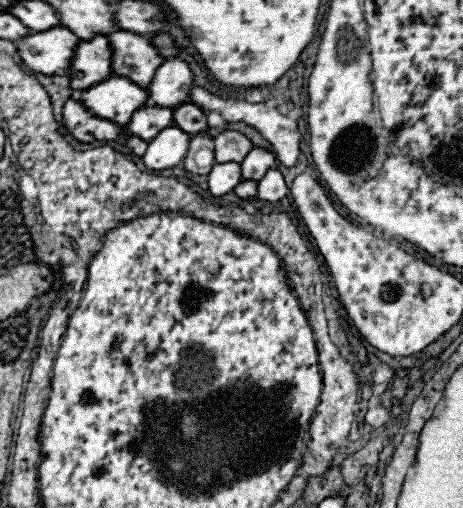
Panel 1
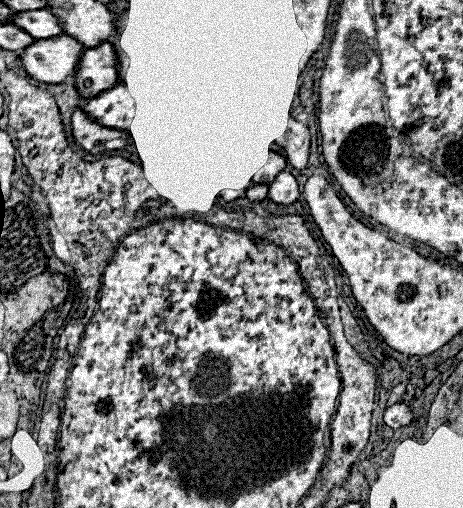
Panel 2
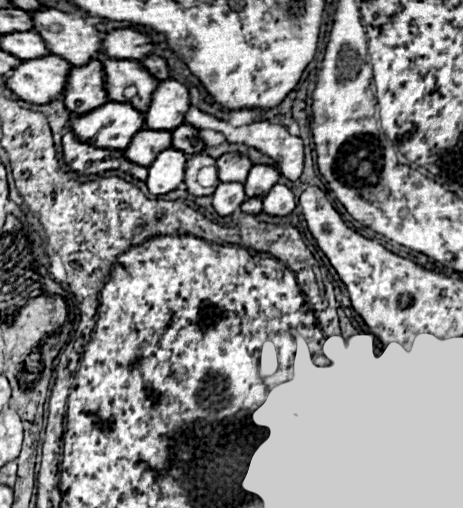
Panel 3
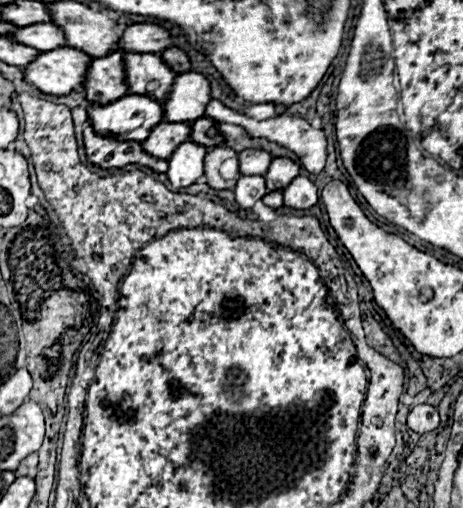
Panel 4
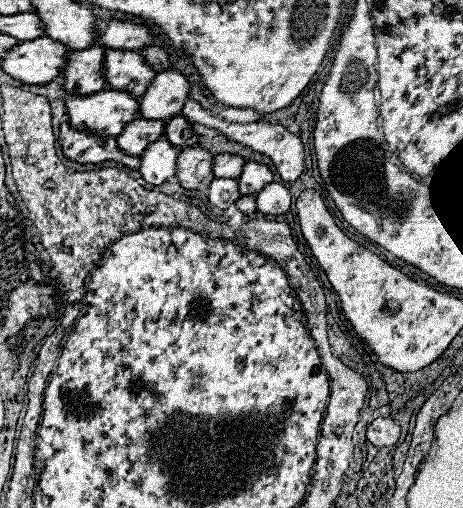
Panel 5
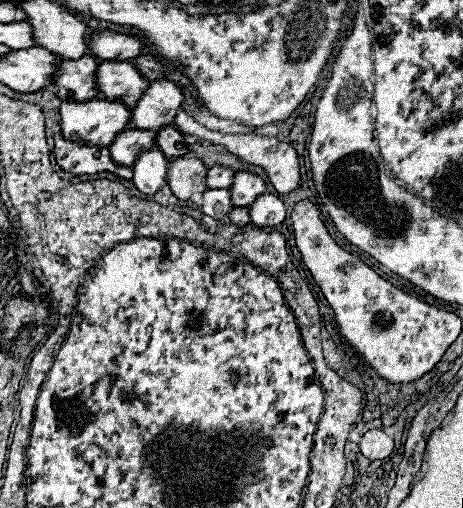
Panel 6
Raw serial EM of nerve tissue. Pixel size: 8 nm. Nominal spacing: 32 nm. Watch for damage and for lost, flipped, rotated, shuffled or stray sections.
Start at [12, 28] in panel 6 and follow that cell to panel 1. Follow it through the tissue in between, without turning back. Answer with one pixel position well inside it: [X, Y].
[36, 16]

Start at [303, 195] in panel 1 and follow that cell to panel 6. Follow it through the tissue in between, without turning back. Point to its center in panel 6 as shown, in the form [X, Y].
[403, 338]

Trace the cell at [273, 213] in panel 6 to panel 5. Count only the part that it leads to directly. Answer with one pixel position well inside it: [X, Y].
[273, 199]

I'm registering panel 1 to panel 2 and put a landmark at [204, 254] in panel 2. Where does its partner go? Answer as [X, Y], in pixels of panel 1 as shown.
[190, 248]

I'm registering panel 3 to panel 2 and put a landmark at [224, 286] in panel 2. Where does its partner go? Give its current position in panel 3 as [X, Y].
[223, 301]

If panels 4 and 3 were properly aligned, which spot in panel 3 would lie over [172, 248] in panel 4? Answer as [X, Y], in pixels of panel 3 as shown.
[150, 255]

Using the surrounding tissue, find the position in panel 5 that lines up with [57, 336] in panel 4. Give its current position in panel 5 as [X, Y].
[22, 327]

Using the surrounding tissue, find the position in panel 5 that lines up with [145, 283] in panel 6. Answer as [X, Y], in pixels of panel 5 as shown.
[152, 273]

